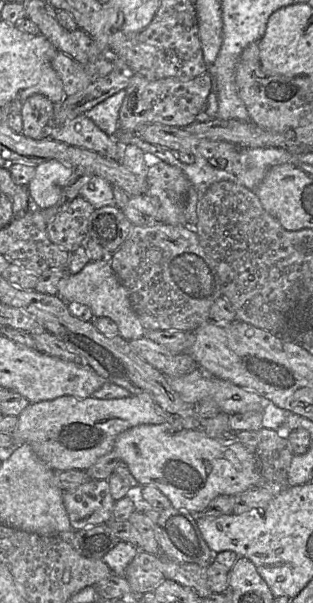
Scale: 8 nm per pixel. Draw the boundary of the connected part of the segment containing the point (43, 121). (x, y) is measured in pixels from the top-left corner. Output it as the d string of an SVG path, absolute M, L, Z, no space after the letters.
M33 94L23 101L20 112L23 122L22 134L32 139L47 136L47 125L53 117L54 105L41 94Z

